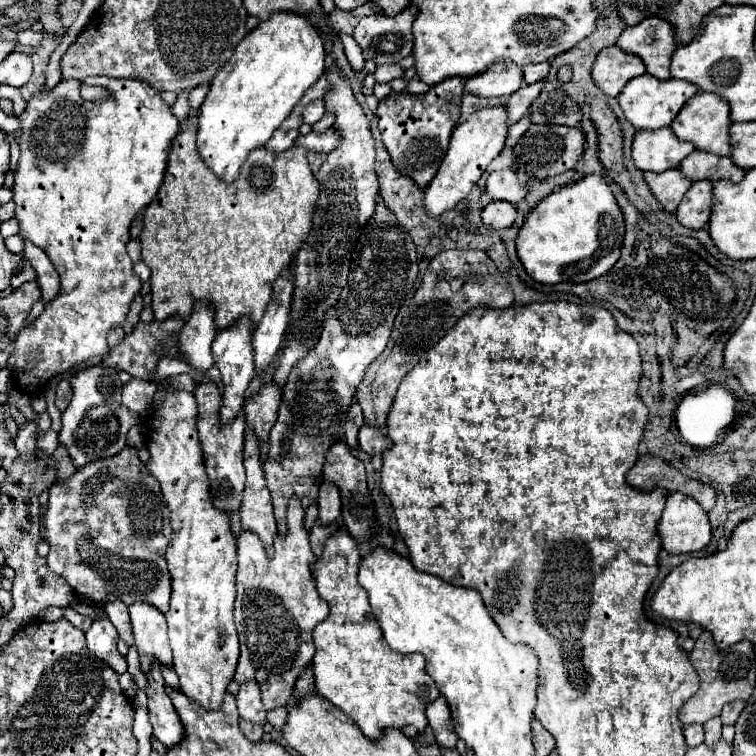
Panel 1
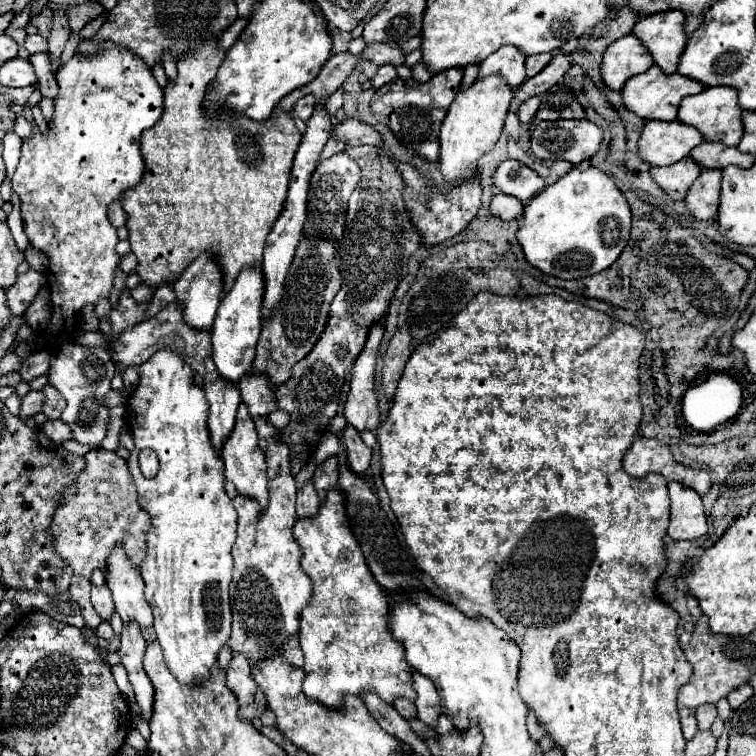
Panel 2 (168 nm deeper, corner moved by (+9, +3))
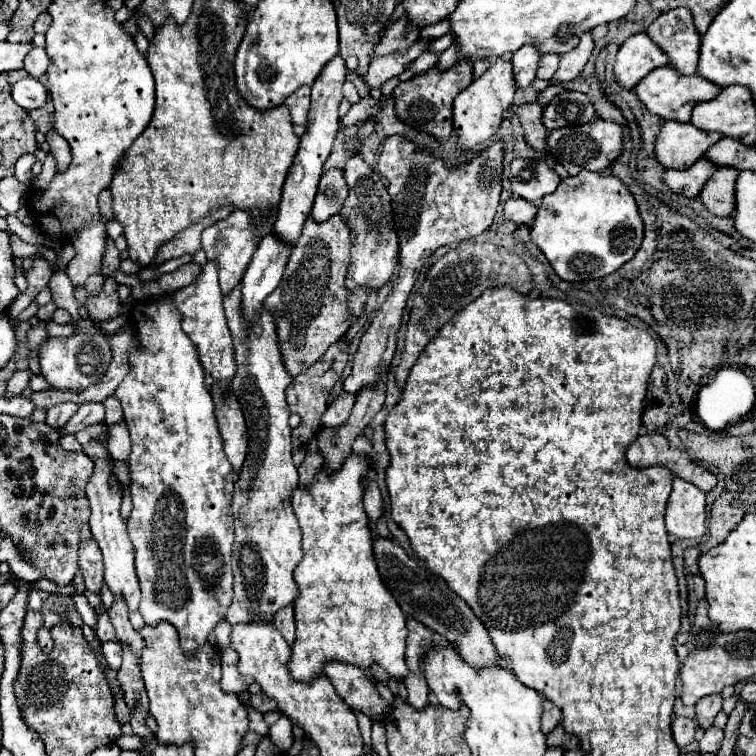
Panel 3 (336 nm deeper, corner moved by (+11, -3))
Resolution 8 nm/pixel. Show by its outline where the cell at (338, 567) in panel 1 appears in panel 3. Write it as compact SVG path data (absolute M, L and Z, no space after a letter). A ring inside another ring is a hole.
M348 455L336 473L328 473L322 467L312 483L300 487L296 485L292 493L292 507L302 529L302 563L294 569L294 579L298 583L298 597L294 601L296 609L296 641L292 645L292 655L288 659L290 675L296 681L308 681L322 675L328 661L342 661L356 665L360 669L370 669L372 665L384 667L390 677L404 679L408 667L404 661L406 653L406 615L400 611L396 599L388 595L380 573L376 571L376 559L372 551L370 519L362 507L366 477L370 471L370 459L366 455Z

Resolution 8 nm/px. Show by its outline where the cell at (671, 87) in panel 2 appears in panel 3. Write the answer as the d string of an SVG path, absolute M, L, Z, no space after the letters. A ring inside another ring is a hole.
M664 65L660 69L650 71L636 87L640 101L648 107L650 113L662 117L662 119L674 119L674 121L690 121L694 105L702 101L710 101L716 95L720 95L722 87L716 87L714 83L708 83L708 79L700 79L700 75L680 75L674 67Z

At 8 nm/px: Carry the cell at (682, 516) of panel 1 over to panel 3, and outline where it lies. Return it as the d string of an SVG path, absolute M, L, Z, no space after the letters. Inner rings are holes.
M674 477L666 503L666 529L672 539L696 539L706 533L706 495L680 477Z

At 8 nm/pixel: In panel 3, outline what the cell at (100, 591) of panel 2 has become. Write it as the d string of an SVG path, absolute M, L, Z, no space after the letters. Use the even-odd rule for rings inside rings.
M92 537L88 541L80 541L78 563L80 563L82 577L84 577L84 585L92 593L100 593L100 587L104 581L104 567L100 559L100 549L96 547L96 541Z

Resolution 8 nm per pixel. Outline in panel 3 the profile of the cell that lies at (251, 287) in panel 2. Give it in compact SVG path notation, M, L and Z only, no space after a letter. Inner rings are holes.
M272 233L260 241L242 277L242 311L248 323L256 323L262 301L278 287L290 253L284 243L272 239Z

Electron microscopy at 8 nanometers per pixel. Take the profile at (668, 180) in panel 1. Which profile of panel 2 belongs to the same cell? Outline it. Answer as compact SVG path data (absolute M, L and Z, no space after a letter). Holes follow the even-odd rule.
M690 157L672 163L668 167L652 167L650 175L658 183L658 187L672 197L672 201L682 201L694 179L700 175L702 167L696 165Z

